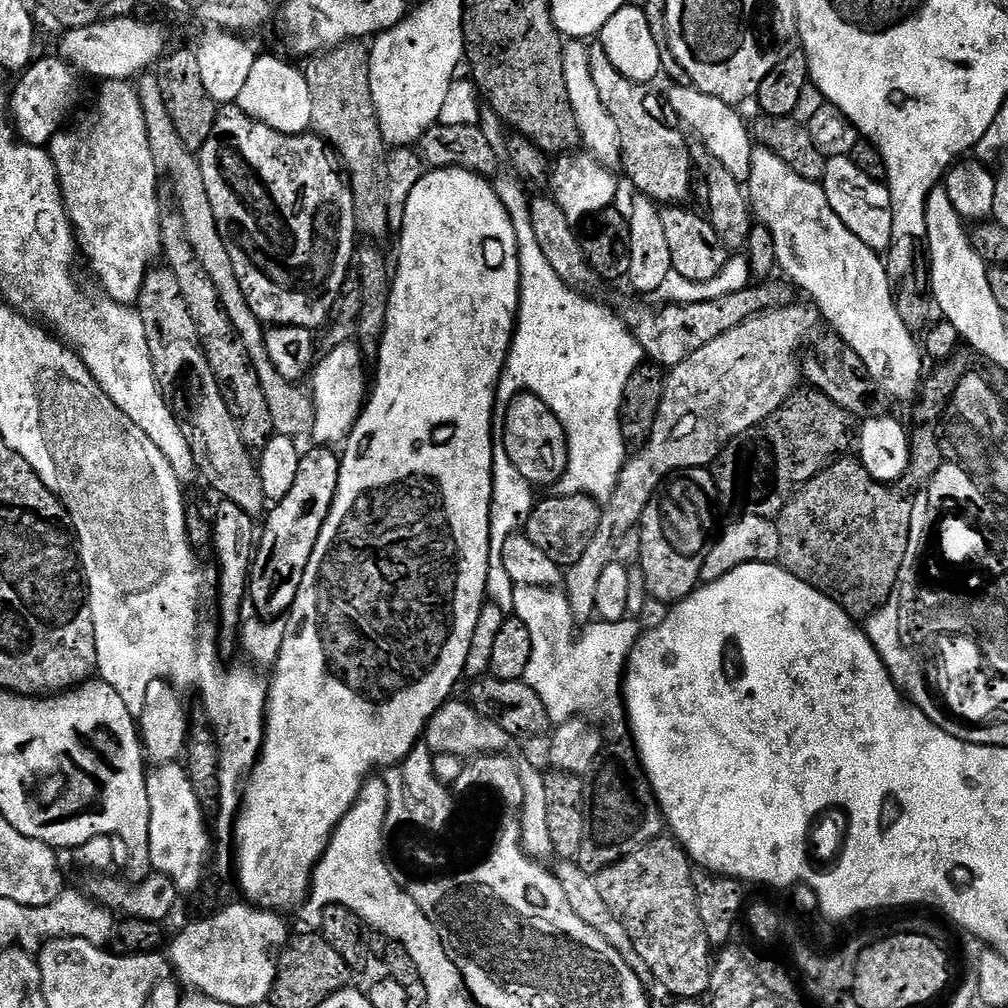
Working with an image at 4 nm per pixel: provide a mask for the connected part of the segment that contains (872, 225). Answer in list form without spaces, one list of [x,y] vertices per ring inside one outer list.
[[[851,155],[834,157],[825,163],[822,187],[834,214],[842,218],[844,225],[875,252],[887,253],[892,241],[892,203],[887,187],[862,174],[862,170],[854,166]]]

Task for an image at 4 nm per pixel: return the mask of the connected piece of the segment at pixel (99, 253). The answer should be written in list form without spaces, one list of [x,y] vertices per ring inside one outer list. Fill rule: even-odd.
[[[106,80],[88,112],[85,124],[69,123],[56,133],[47,145],[48,155],[60,179],[60,192],[68,211],[68,220],[76,233],[79,251],[88,259],[94,275],[100,279],[103,295],[114,302],[132,306],[140,299],[142,282],[152,260],[161,255],[159,216],[161,201],[156,201],[158,170],[150,154],[150,138],[146,138],[146,118],[142,114],[135,83]]]

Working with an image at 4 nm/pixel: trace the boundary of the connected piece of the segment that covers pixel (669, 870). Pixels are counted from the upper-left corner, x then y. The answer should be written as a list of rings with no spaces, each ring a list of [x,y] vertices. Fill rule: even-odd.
[[[662,834],[634,854],[622,858],[617,864],[611,864],[609,868],[595,873],[594,877],[603,901],[629,931],[635,949],[649,966],[651,979],[657,980],[675,998],[699,1001],[700,995],[703,997],[710,986],[714,948],[706,938],[702,914],[698,914],[694,865],[688,859],[688,853],[671,835]]]

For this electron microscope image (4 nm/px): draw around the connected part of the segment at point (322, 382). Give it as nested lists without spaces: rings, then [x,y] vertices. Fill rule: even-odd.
[[[349,342],[338,346],[334,351],[323,357],[325,360],[315,365],[311,373],[312,388],[310,395],[312,405],[316,411],[314,424],[310,433],[311,439],[320,446],[340,446],[347,441],[352,427],[364,410],[366,403],[366,384],[364,388],[364,366],[360,346],[356,342]]]

